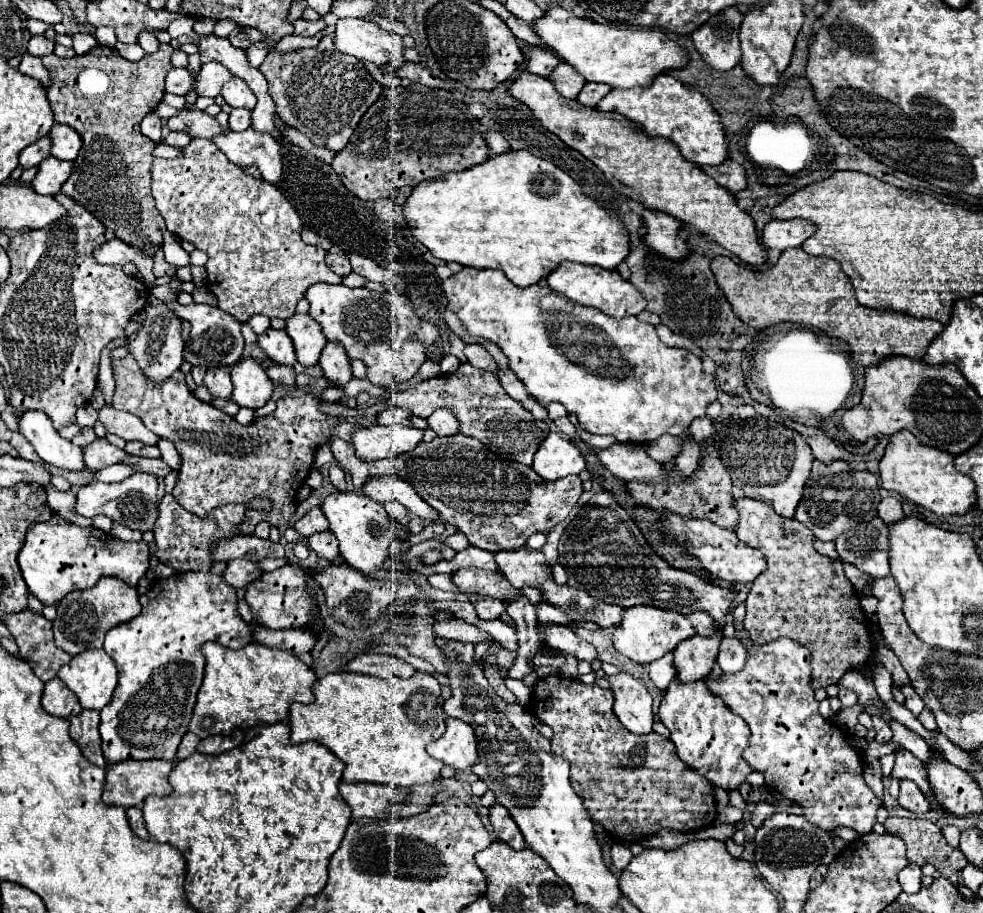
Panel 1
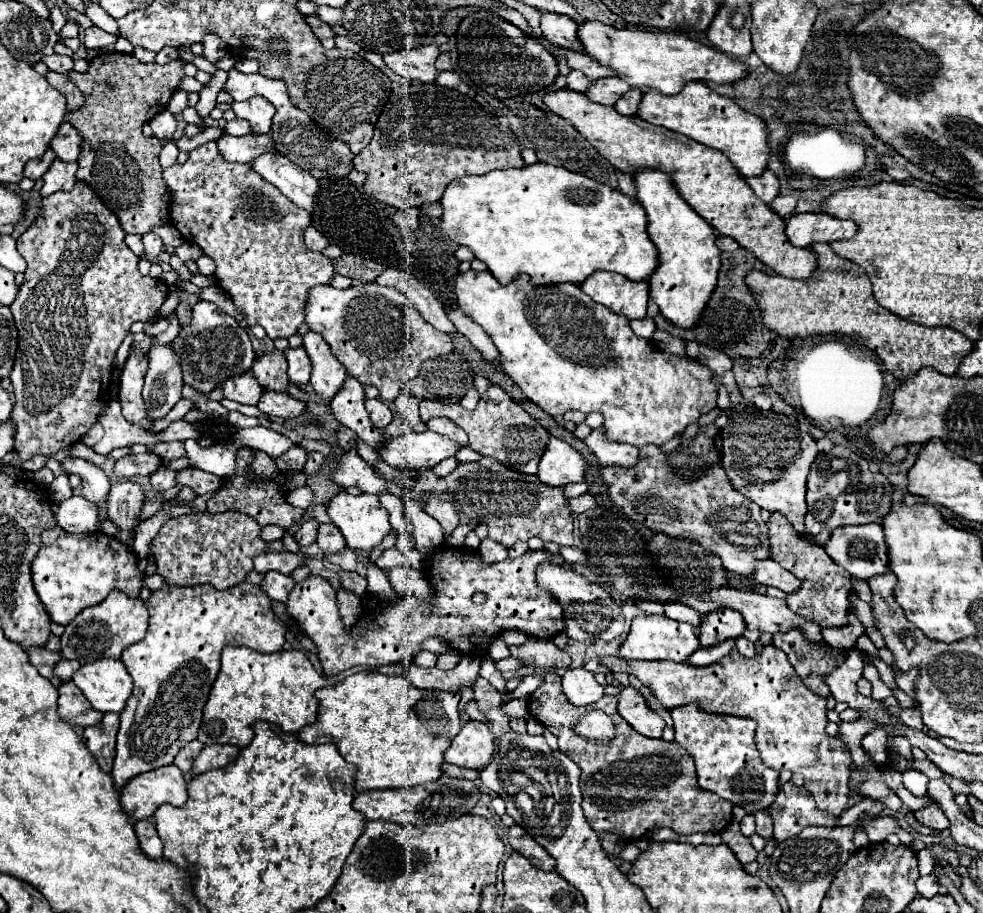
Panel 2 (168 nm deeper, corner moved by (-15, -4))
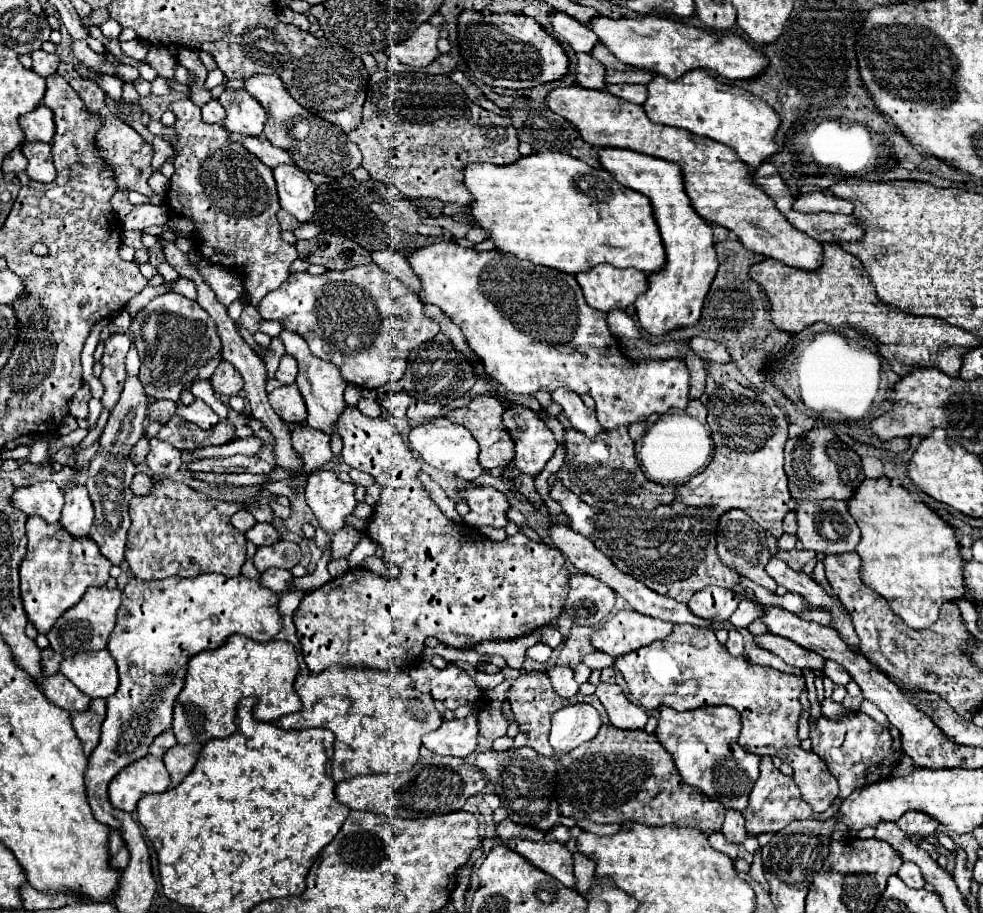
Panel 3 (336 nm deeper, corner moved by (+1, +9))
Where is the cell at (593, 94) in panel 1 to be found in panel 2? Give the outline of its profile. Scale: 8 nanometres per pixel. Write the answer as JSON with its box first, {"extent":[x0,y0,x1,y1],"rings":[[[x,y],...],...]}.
{"extent":[614,89,642,115],"rings":[[[632,89],[632,91],[628,91],[628,95],[624,95],[624,99],[618,99],[618,103],[614,107],[622,115],[636,115],[640,101],[642,101],[642,91],[640,89]]]}

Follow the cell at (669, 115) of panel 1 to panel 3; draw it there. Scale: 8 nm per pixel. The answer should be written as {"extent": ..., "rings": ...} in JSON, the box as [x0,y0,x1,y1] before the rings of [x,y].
{"extent":[642,70,780,168],"rings":[[[704,70],[686,72],[674,82],[666,80],[664,76],[654,76],[646,86],[648,98],[642,108],[652,122],[684,128],[698,136],[708,136],[716,142],[722,142],[730,146],[740,156],[740,160],[744,160],[744,164],[752,168],[760,166],[774,152],[778,152],[774,134],[780,118],[764,100],[752,96],[750,92],[722,84],[716,78],[708,76],[708,72]]]}

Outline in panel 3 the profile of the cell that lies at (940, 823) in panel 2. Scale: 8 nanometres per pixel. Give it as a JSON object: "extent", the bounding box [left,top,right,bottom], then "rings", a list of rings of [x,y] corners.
{"extent":[896,810,938,836],"rings":[[[908,810],[908,814],[902,814],[896,824],[902,832],[906,832],[906,836],[928,836],[938,828],[938,822],[934,818],[928,818],[928,814],[920,814],[920,810]]]}

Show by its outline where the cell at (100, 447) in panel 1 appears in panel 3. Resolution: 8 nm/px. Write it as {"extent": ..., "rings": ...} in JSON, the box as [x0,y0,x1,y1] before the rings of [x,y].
{"extent":[132,438,150,464],"rings":[[[146,438],[138,440],[138,444],[132,446],[132,462],[134,462],[134,464],[142,464],[144,458],[146,458],[146,454],[148,454],[148,450],[150,450],[148,440],[146,440]]]}

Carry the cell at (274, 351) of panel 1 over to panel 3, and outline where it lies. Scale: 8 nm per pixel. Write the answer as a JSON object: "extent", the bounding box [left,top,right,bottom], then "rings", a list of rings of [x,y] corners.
{"extent":[274,354,298,384],"rings":[[[284,354],[274,378],[276,378],[280,384],[292,384],[292,382],[296,380],[296,374],[298,374],[296,360],[294,360],[290,354]]]}

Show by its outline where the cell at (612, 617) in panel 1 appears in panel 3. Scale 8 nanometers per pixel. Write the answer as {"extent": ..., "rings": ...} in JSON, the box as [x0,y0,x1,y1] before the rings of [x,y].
{"extent":[564,574,616,626],"rings":[[[568,574],[568,594],[564,600],[566,616],[582,626],[598,626],[614,608],[616,594],[600,580],[584,574],[586,580],[578,580],[582,574]]]}

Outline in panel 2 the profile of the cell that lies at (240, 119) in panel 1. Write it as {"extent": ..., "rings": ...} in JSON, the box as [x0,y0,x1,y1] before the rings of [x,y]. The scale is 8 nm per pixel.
{"extent":[224,119,250,135],"rings":[[[232,119],[224,125],[224,133],[228,133],[228,135],[248,135],[250,127],[242,119]]]}

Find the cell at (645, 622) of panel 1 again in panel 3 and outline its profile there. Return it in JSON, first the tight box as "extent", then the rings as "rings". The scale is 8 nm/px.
{"extent":[592,610,672,658],"rings":[[[620,610],[600,630],[592,634],[592,646],[600,652],[618,658],[632,650],[662,640],[672,632],[672,622],[648,618],[636,610]]]}

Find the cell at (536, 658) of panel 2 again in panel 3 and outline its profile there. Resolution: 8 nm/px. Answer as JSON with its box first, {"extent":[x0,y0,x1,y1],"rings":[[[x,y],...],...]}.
{"extent":[528,642,552,662],"rings":[[[538,642],[538,644],[534,644],[534,646],[528,648],[528,658],[536,660],[536,662],[548,662],[550,656],[552,656],[552,648],[548,644]]]}

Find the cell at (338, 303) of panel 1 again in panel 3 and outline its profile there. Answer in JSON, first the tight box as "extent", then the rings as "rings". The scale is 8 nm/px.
{"extent":[258,264,440,390],"rings":[[[376,264],[356,266],[342,272],[328,270],[320,276],[296,272],[276,290],[272,290],[272,294],[266,294],[266,298],[258,306],[258,312],[264,320],[278,320],[286,330],[298,332],[308,342],[310,352],[314,356],[330,360],[340,368],[342,378],[346,382],[376,390],[400,380],[406,370],[410,350],[414,350],[422,342],[432,340],[440,332],[438,322],[424,314],[422,302],[412,292],[412,288],[404,286],[400,280],[396,280],[392,274],[388,274]]]}

